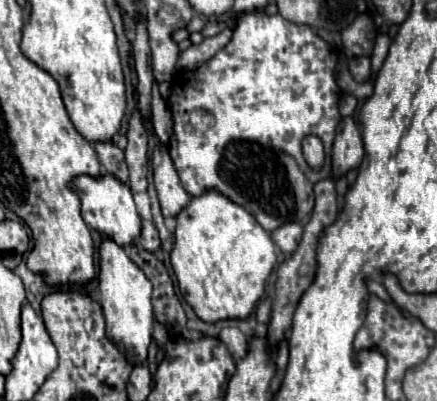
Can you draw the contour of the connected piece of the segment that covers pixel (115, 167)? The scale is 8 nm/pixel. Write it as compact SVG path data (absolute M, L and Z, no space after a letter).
M96 142L94 148L96 148L98 160L100 160L104 172L110 172L116 178L120 178L122 182L126 182L128 180L128 168L126 168L124 152L114 142Z

